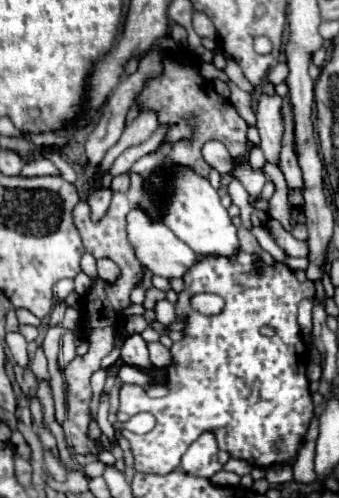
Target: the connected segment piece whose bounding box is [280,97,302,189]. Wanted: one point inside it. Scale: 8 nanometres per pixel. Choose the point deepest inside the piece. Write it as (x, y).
(288, 164)

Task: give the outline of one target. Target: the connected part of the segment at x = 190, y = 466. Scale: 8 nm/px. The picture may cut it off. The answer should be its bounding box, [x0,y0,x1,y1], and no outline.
[180,433,222,479]

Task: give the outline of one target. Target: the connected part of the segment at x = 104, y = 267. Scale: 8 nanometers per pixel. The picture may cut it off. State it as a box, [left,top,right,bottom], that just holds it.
[98,259,120,283]

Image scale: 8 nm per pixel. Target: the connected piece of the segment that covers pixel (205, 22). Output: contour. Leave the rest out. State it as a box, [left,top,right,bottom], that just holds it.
[192,11,218,39]

